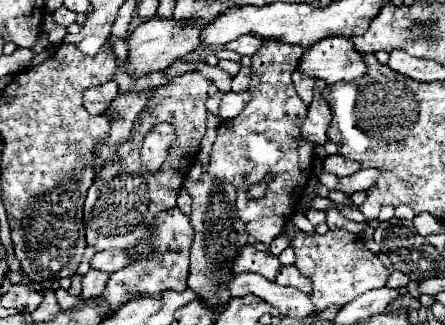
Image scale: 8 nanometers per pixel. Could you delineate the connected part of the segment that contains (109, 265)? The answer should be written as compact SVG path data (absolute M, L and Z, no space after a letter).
M116 249L100 251L90 259L90 267L104 271L104 273L114 273L114 271L126 267L128 263L132 263L132 257L128 257L126 251L116 251Z

